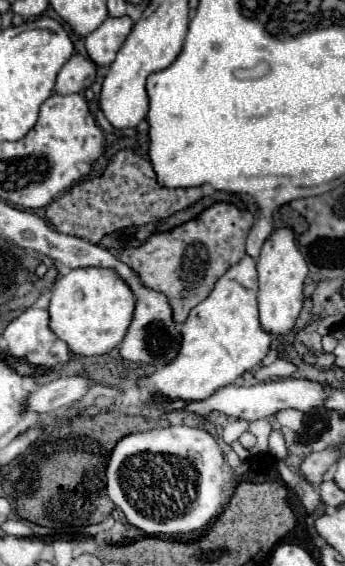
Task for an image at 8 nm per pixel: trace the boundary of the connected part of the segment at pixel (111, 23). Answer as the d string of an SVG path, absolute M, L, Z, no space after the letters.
M107 17L87 39L85 39L85 47L87 47L87 55L91 61L95 61L99 67L109 67L119 51L119 47L123 45L123 41L127 39L127 35L131 33L133 21L129 17Z

